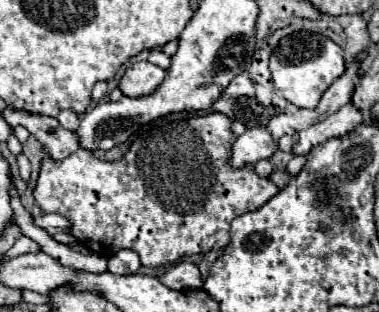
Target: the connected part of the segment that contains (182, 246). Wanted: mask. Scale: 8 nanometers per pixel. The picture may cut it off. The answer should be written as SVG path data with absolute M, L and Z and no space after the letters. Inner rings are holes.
M209 113L205 117L189 117L189 119L183 119L183 121L177 121L177 123L171 123L171 127L157 127L157 129L151 129L149 133L137 137L129 151L119 159L119 161L101 161L101 159L95 159L91 155L91 151L87 149L77 149L73 155L65 157L63 161L53 161L51 157L45 157L41 161L41 173L37 177L37 185L33 189L33 199L35 203L41 207L43 213L57 213L57 215L63 215L67 221L69 221L69 233L79 241L83 243L85 247L89 247L89 251L97 253L97 255L103 255L105 259L109 259L111 255L115 255L117 251L121 249L133 249L135 253L139 253L141 257L141 263L147 265L147 267L163 267L163 265L171 265L175 263L177 259L185 257L185 255L195 255L195 253L207 253L211 249L223 249L227 247L229 243L229 227L231 227L231 221L243 213L249 213L249 211L255 211L259 207L263 207L271 197L277 195L277 187L269 181L269 179L263 179L259 175L255 175L253 171L253 165L249 167L243 167L241 171L229 167L229 151L231 151L231 145L235 141L235 135L231 133L231 121L223 115L223 113Z

